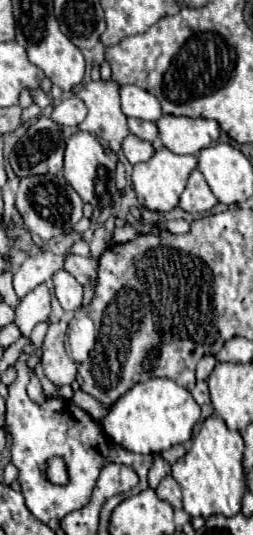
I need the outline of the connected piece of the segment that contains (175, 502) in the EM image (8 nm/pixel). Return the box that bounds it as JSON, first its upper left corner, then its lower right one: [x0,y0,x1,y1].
[155,476,181,508]

